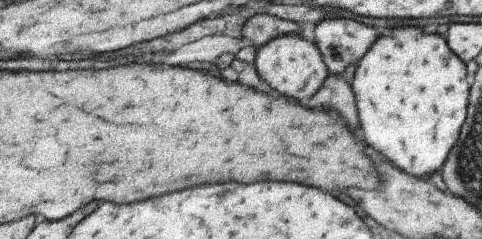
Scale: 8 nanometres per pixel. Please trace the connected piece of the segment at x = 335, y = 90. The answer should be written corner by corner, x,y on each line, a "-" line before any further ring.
328,72
322,87
313,94
309,100
304,101
307,106
329,106
339,110
339,114
343,114
343,118
349,122
349,126
353,128
353,132
361,138
363,130
359,124
359,116
357,116
357,108
355,108
355,96
351,90
350,84
342,75
334,75

